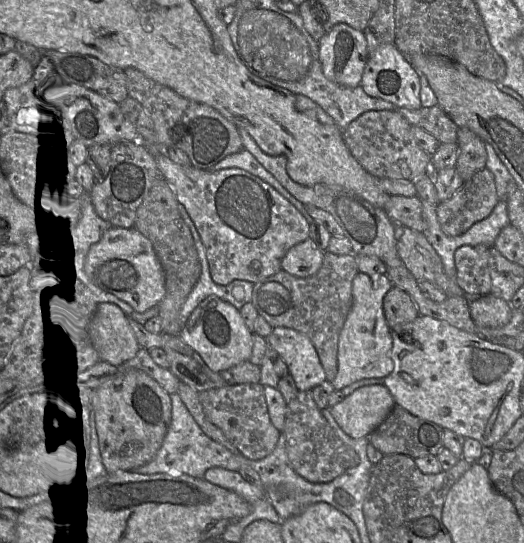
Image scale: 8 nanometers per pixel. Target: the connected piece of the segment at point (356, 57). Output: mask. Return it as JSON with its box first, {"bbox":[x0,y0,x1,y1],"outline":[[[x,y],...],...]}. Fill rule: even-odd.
{"bbox":[318,23,368,87],"outline":[[[344,23],[336,24],[327,29],[318,47],[326,78],[345,87],[360,85],[368,60],[367,40],[363,31]]]}

